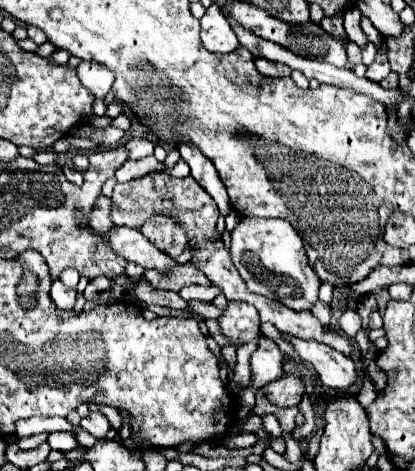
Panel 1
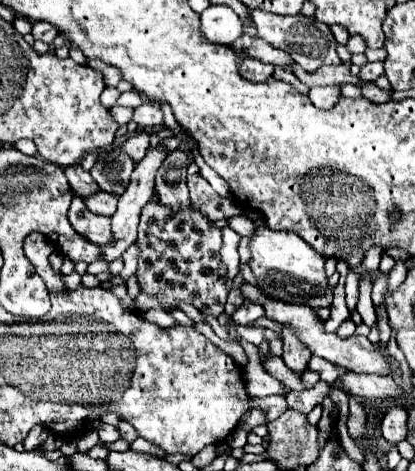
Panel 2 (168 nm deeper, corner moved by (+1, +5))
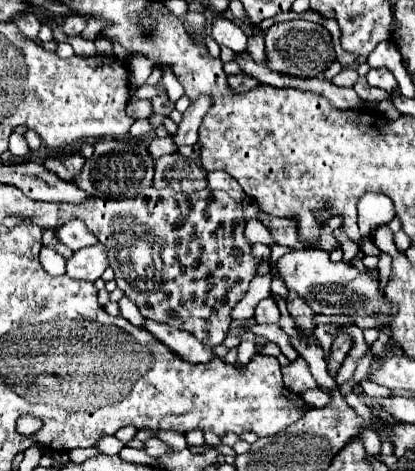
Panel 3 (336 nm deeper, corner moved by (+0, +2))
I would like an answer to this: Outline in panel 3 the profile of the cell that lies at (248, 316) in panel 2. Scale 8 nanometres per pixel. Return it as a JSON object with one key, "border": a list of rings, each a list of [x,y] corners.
{"border":[[[264,298],[258,302],[254,310],[254,320],[256,324],[274,324],[280,320],[280,310],[272,298]]]}

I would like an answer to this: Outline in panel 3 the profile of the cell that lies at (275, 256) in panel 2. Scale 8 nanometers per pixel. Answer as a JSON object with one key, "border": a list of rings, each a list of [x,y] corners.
{"border":[[[298,248],[290,250],[276,260],[276,272],[284,280],[286,288],[296,292],[308,302],[308,306],[318,314],[356,314],[368,316],[374,312],[390,314],[394,308],[378,294],[378,282],[368,274],[360,274],[354,266],[344,262],[330,262],[328,252],[318,248]]]}

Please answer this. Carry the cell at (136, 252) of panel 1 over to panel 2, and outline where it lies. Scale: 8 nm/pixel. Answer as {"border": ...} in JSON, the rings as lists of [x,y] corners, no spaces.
{"border":[[[77,195],[73,197],[73,203],[69,207],[69,223],[73,225],[73,229],[79,235],[83,235],[87,241],[91,241],[95,245],[105,245],[105,243],[113,241],[111,219],[93,215],[91,211],[87,211],[83,199]]]}

